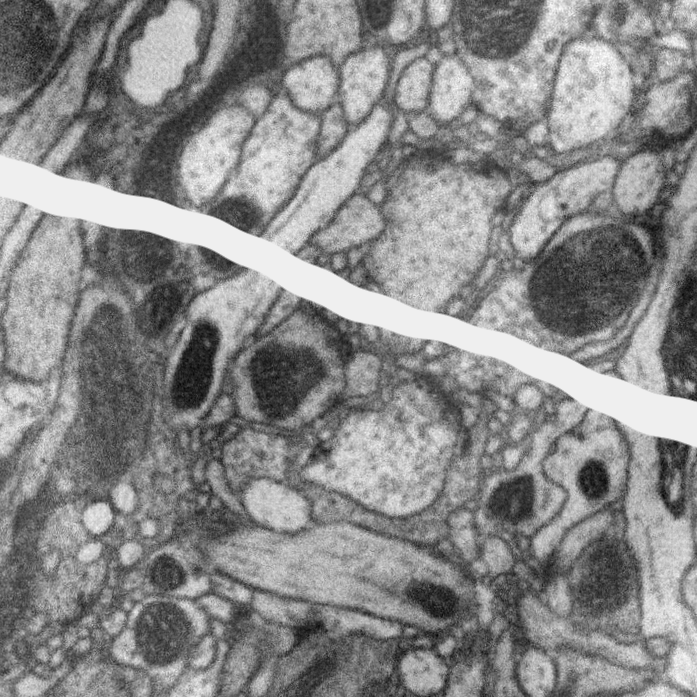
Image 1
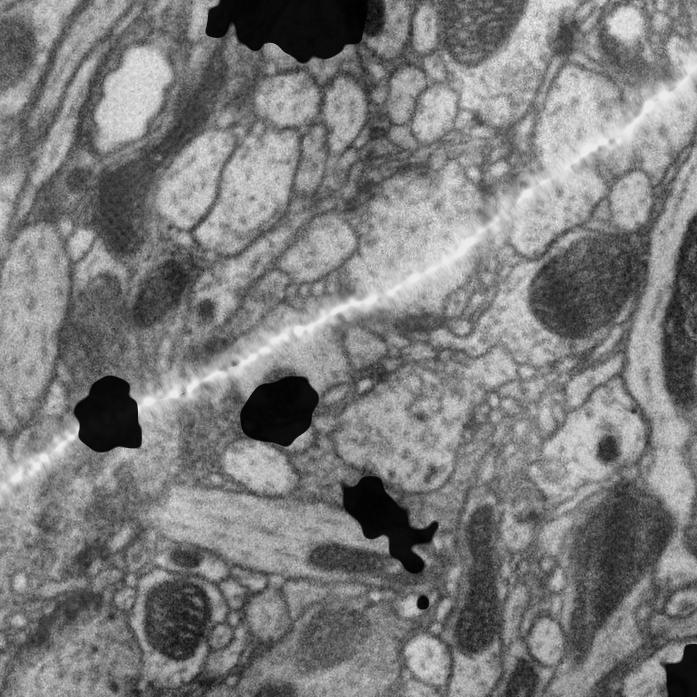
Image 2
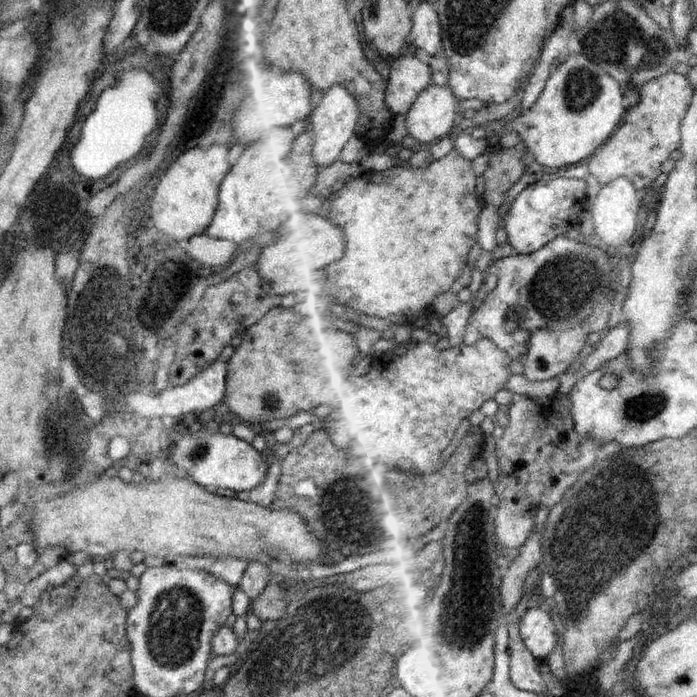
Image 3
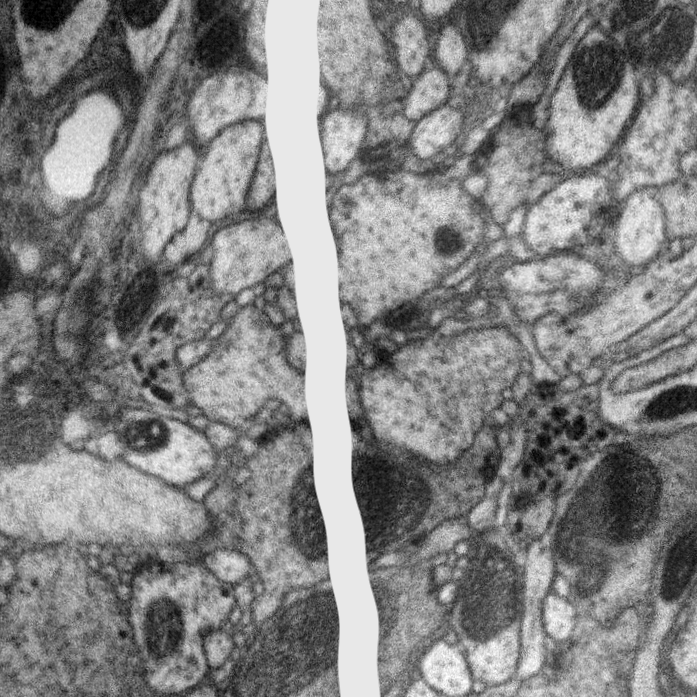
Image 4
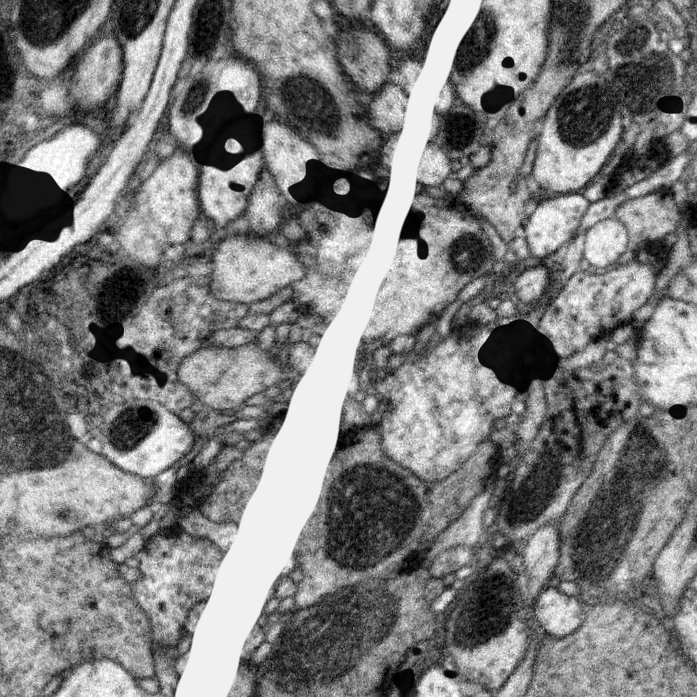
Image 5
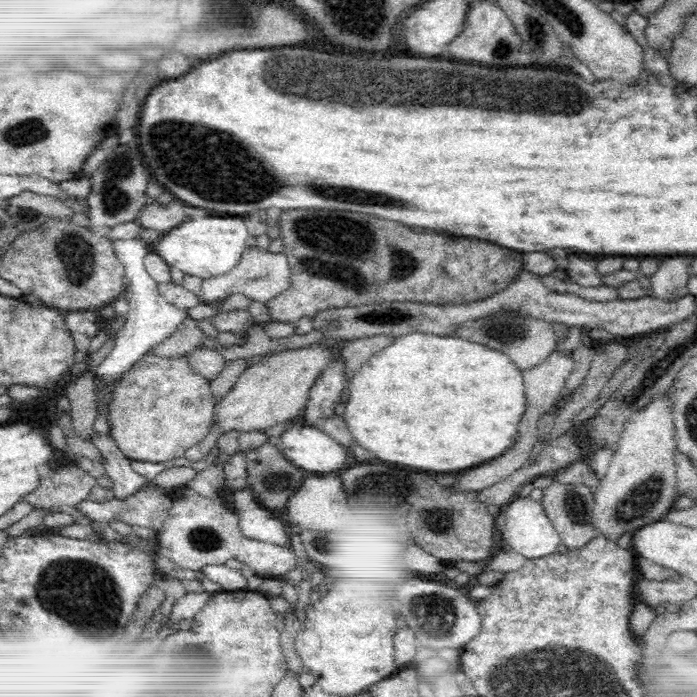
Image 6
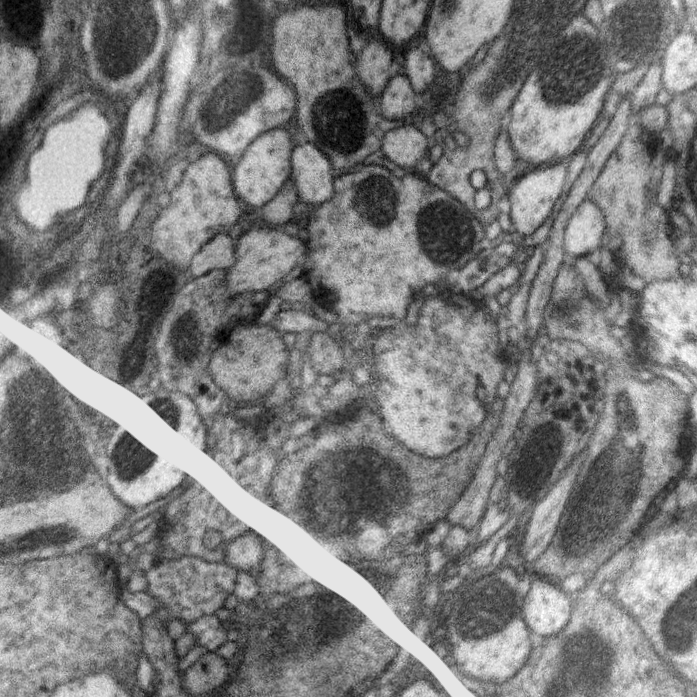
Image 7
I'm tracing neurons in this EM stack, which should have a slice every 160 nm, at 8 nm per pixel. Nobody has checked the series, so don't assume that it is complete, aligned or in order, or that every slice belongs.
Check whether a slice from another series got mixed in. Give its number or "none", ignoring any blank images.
6

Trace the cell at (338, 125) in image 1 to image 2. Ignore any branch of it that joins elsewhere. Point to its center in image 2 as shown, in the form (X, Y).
(311, 172)

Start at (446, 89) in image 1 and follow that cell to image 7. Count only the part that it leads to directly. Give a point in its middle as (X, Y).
(407, 147)

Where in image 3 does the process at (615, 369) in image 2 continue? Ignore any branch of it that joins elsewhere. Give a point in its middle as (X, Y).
(616, 341)

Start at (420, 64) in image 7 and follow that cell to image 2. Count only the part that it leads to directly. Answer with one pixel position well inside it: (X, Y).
(425, 26)

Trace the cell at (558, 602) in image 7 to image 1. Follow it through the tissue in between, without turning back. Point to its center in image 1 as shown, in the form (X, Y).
(536, 672)

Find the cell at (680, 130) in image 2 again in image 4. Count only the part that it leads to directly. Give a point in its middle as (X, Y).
(674, 120)

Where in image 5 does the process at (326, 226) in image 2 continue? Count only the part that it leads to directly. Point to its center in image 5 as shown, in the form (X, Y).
(249, 270)

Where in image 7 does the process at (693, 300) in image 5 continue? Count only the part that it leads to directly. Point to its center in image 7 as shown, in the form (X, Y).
(642, 236)

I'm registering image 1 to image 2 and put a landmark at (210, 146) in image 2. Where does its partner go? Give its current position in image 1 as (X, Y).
(218, 136)

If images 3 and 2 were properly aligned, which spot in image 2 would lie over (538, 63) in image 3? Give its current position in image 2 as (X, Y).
(533, 72)

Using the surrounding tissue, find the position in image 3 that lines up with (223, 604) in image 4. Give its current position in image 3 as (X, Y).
(233, 594)

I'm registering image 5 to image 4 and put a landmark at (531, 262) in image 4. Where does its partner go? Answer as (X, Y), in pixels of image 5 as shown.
(533, 267)

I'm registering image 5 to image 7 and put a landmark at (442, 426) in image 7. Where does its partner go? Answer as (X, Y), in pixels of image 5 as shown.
(436, 446)

